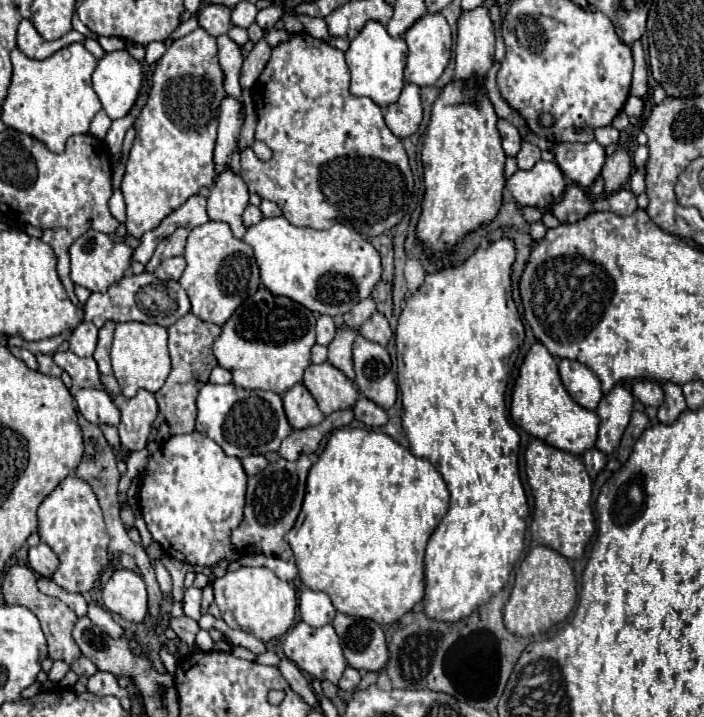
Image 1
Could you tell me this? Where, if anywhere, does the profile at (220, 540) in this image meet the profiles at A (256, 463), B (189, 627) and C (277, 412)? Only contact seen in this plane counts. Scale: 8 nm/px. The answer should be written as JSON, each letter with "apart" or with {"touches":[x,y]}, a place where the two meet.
{"A":{"touches":[243,468]},"B":"apart","C":{"touches":[218,444]}}

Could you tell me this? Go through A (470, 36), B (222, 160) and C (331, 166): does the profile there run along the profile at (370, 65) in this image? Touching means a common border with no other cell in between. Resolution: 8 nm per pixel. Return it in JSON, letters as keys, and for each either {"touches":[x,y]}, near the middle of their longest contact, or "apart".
{"A":"apart","B":"apart","C":{"touches":[349,84]}}

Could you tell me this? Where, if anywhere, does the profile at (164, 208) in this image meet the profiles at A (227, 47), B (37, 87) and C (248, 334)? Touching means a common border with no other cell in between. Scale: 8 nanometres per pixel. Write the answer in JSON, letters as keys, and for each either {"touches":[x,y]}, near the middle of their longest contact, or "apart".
{"A":{"touches":[221,67]},"B":"apart","C":"apart"}

